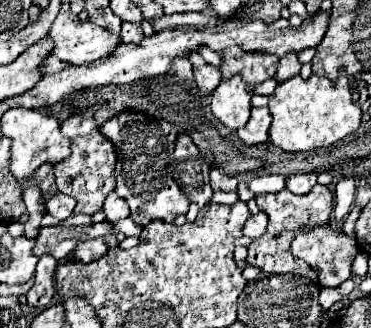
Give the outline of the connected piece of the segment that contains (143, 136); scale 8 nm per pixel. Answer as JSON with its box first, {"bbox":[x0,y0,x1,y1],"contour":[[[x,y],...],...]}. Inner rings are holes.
{"bbox":[102,111,190,225],"contour":[[[128,111],[102,125],[102,135],[106,135],[116,145],[116,193],[128,201],[132,211],[130,217],[136,223],[146,225],[156,219],[172,223],[178,215],[186,215],[190,201],[172,177],[174,143],[178,137],[178,131],[172,123],[150,119],[144,113]]]}

